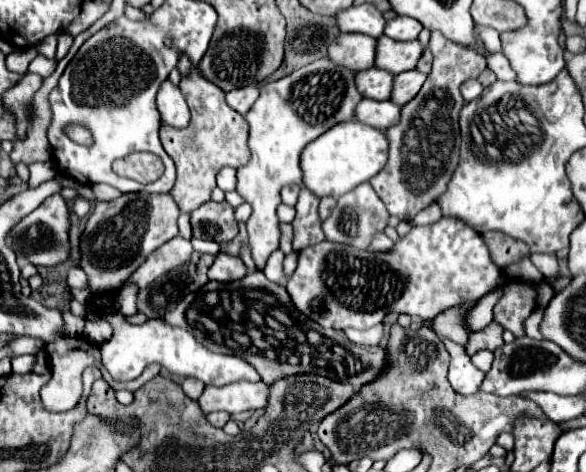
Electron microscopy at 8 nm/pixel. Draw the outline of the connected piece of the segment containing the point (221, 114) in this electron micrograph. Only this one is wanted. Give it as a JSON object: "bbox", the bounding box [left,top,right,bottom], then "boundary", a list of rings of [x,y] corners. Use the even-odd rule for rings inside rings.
{"bbox":[161,67,249,213],"boundary":[[[197,67],[189,77],[181,79],[179,89],[191,109],[191,123],[185,129],[163,125],[161,143],[177,167],[177,181],[171,189],[171,195],[183,213],[191,213],[211,199],[211,191],[217,187],[215,175],[221,167],[243,167],[249,161],[249,125],[243,115],[227,107],[227,101],[223,99],[225,93],[219,91],[219,87],[207,83],[207,79],[199,75]]]}

